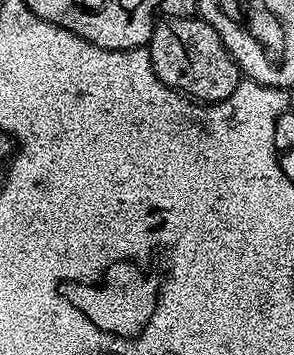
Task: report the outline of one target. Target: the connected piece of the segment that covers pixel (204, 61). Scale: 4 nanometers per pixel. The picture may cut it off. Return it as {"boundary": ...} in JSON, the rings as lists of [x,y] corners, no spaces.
{"boundary":[[[186,17],[157,18],[152,28],[152,35],[147,41],[146,50],[158,81],[162,81],[170,89],[179,91],[181,95],[186,95],[193,101],[201,103],[222,101],[226,97],[230,97],[230,93],[234,93],[234,89],[238,89],[242,78],[240,66],[236,64],[234,57],[226,49],[222,37],[218,37],[216,30],[206,20],[199,17],[191,19]]]}

